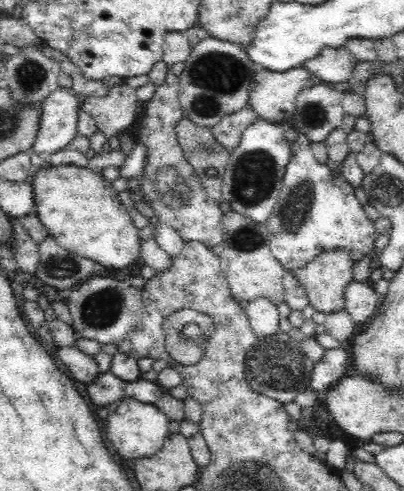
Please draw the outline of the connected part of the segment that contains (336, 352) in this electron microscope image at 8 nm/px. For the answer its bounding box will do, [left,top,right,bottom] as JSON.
[310,345,350,395]

